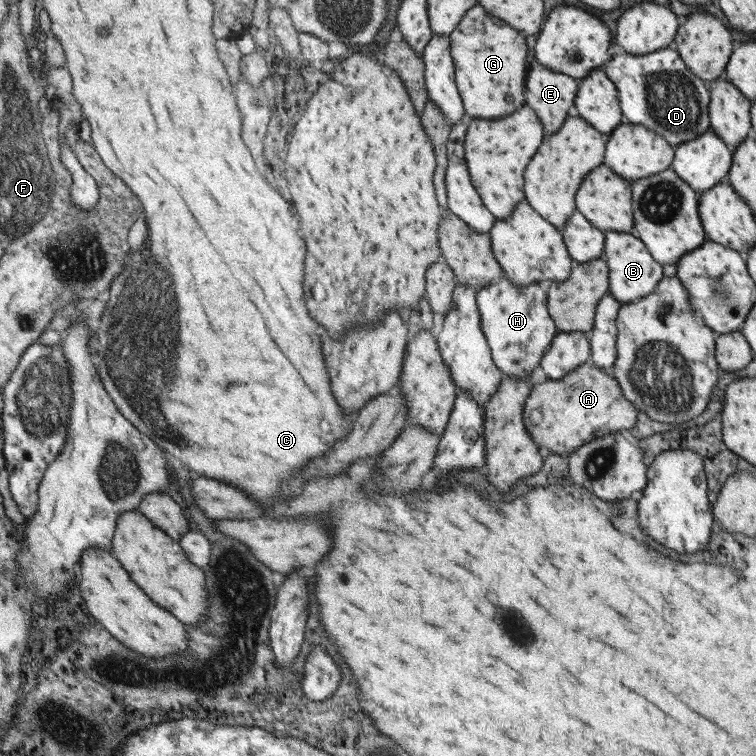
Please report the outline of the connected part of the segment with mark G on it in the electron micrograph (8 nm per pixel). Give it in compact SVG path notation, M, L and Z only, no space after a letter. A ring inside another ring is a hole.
M476 4L464 14L449 38L457 89L466 114L490 120L508 116L524 106L524 80L529 66L524 64L528 46L522 34Z

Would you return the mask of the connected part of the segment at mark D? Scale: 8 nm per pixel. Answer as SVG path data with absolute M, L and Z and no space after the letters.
M673 45L645 55L612 56L604 69L615 84L624 121L649 128L674 147L710 130L709 85L686 67Z

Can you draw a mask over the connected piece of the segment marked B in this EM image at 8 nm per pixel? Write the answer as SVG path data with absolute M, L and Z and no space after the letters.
M605 231L603 257L609 268L609 292L621 303L632 303L648 296L665 277L663 266L654 260L646 245L634 232Z

